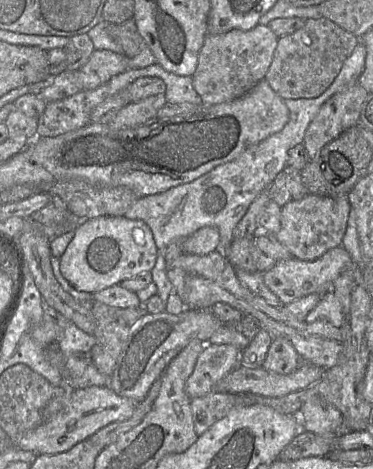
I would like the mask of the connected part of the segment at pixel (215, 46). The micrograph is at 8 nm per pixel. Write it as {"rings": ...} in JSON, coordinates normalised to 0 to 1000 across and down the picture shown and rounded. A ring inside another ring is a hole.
{"rings":[[[697,51],[662,66],[627,62],[579,75],[555,72],[515,162],[517,186],[536,205],[542,222],[614,217],[668,196],[710,164],[745,83],[748,79],[718,53]]]}

